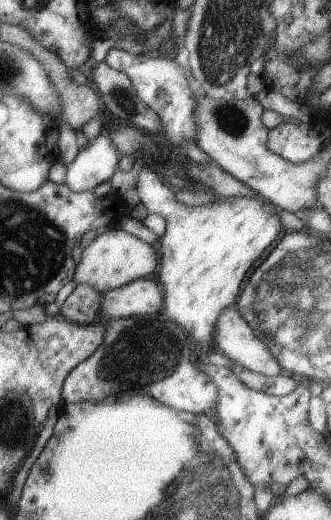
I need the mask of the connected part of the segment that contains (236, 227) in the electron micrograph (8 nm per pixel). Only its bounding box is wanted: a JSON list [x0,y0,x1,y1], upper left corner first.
[135,165,283,351]

